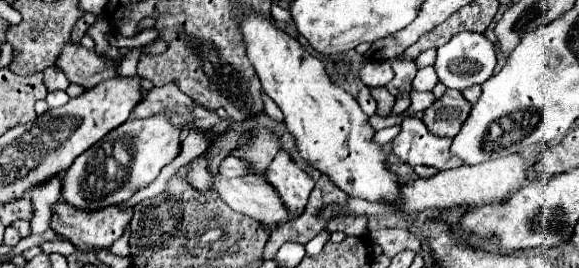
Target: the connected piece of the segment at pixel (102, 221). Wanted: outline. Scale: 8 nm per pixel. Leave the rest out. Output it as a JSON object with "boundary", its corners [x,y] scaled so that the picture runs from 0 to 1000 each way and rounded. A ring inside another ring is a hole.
{"boundary":[[[98,757],[92,772],[92,810],[88,810],[88,854],[123,899],[130,929],[136,937],[168,937],[178,922],[188,922],[199,892],[206,892],[216,862],[216,840],[226,825],[226,787],[206,787],[202,772],[181,772],[178,787],[130,787],[130,772],[116,772],[116,757]]]}

